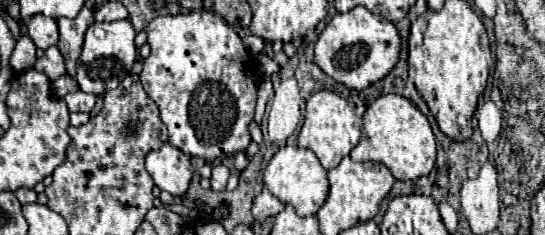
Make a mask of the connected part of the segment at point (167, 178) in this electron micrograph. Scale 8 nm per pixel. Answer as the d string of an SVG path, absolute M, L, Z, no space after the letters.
M163 143L161 149L149 151L145 157L145 169L161 191L169 191L177 197L187 193L193 169L189 155L181 153L177 147Z

